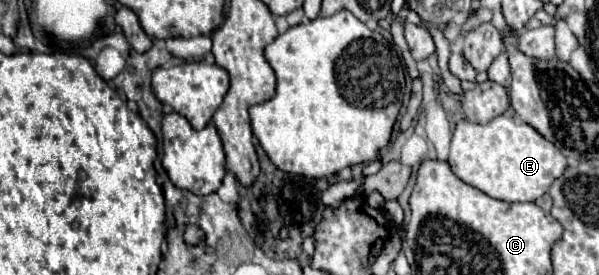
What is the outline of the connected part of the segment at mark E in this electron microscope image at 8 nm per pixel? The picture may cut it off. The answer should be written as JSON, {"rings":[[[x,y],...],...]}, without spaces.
{"rings":[[[500,115],[486,125],[466,119],[460,121],[454,129],[448,163],[452,173],[464,183],[506,203],[536,201],[568,167],[566,157],[556,145],[546,137],[540,137],[532,125],[524,125],[518,117],[506,115]]]}

